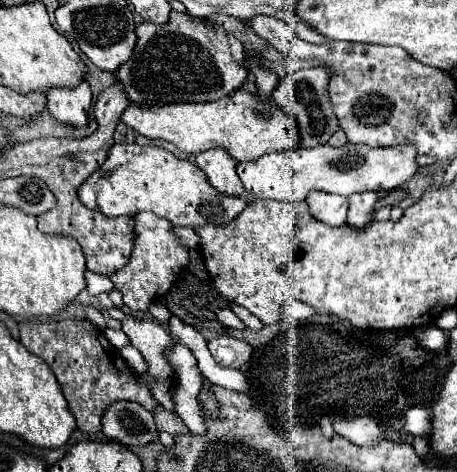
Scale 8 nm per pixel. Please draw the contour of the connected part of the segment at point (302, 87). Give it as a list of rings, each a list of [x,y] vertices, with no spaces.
[[[311,67],[311,69],[299,69],[279,81],[279,85],[273,91],[273,101],[293,113],[293,117],[299,121],[303,143],[301,147],[317,147],[325,145],[329,137],[337,131],[337,115],[333,113],[331,101],[329,101],[329,71],[325,67]]]

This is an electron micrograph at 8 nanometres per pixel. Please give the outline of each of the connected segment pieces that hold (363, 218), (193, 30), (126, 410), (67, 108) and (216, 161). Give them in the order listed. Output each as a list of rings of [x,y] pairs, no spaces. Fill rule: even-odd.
[[[367,191],[367,193],[353,193],[349,197],[349,217],[347,223],[351,227],[363,229],[373,221],[373,211],[375,211],[375,203],[379,201],[379,195],[375,191]]]
[[[173,11],[165,25],[143,21],[137,25],[135,33],[137,33],[137,43],[133,55],[117,69],[117,73],[125,73],[125,95],[135,105],[149,107],[149,105],[167,105],[167,103],[217,101],[237,91],[247,79],[249,71],[245,67],[243,43],[207,17],[193,17],[189,13]]]
[[[133,401],[113,403],[103,415],[103,433],[127,447],[145,447],[157,437],[153,415]]]
[[[83,81],[75,89],[47,89],[45,93],[49,101],[47,109],[57,121],[73,127],[87,125],[89,107],[93,103],[93,95],[87,81]]]
[[[209,149],[195,157],[195,165],[207,175],[207,181],[223,195],[241,197],[243,185],[235,173],[237,161],[223,149]]]

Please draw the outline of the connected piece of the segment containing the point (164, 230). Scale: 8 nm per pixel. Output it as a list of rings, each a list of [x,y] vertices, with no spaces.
[[[143,211],[135,215],[137,241],[135,241],[135,249],[131,251],[129,265],[115,271],[115,275],[109,275],[115,289],[123,293],[123,303],[135,313],[145,311],[151,303],[161,299],[171,289],[179,271],[189,263],[189,249],[181,245],[169,229],[171,223],[167,223],[163,217],[157,217],[151,211]]]

